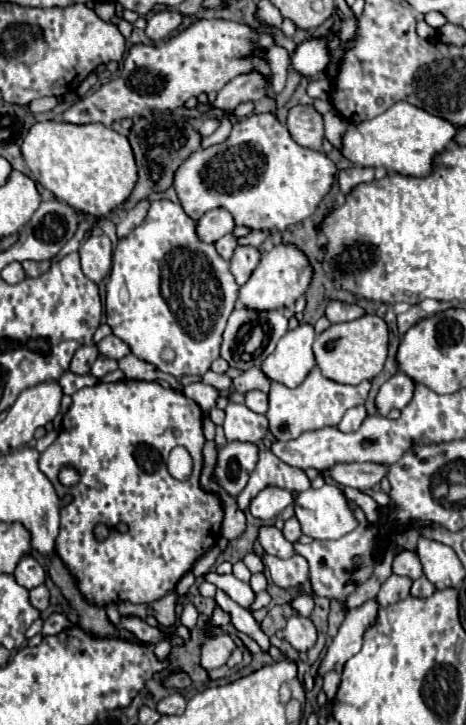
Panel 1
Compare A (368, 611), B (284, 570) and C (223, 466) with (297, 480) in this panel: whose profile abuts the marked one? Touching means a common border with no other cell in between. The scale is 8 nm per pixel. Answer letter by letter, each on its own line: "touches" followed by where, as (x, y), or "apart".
A: apart
B: apart
C: touches (250, 474)

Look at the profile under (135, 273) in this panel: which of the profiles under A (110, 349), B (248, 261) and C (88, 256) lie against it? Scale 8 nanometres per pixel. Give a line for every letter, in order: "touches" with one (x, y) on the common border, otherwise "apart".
A: touches (123, 342)
B: touches (233, 275)
C: touches (111, 263)

